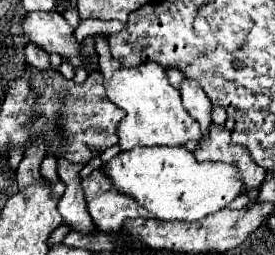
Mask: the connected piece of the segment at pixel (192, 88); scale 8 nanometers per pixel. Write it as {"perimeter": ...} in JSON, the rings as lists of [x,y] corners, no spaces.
{"perimeter":[[[183,79],[181,97],[183,97],[183,107],[187,109],[187,113],[201,125],[201,131],[207,135],[211,127],[211,107],[213,107],[211,99],[205,95],[199,83],[191,79]]]}

